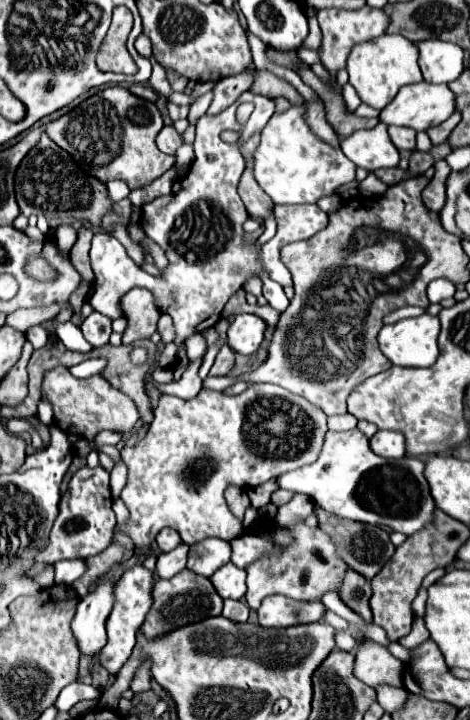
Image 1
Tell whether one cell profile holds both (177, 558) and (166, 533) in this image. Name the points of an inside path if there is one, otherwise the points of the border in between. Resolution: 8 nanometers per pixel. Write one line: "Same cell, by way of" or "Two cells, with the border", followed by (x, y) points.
Two cells, with the border (158, 552), (170, 552), (171, 550), (173, 550), (173, 548), (176, 548), (182, 541)

